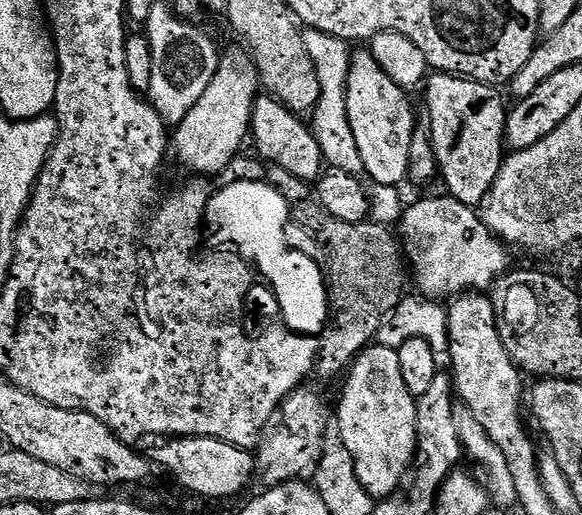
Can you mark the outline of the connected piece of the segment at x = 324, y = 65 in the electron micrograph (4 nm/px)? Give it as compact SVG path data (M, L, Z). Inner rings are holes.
M305 29L303 35L306 52L310 60L314 60L316 79L320 85L320 99L310 115L310 125L324 153L324 161L331 169L363 175L362 152L358 152L358 144L354 141L354 128L350 128L350 116L346 112L346 88L353 51L349 43L326 32Z

